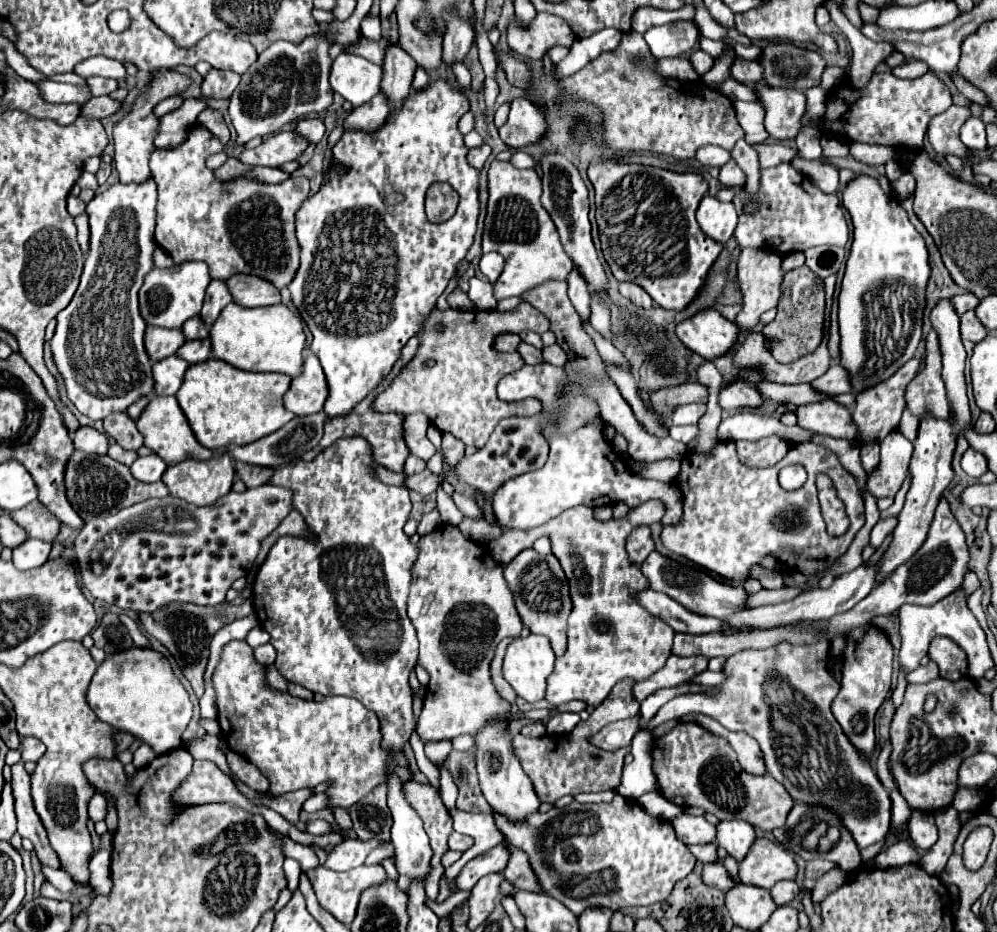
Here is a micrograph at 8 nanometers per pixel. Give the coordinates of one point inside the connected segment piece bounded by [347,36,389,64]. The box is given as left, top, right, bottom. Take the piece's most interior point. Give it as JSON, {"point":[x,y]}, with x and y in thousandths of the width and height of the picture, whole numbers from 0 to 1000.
{"point":[374,55]}

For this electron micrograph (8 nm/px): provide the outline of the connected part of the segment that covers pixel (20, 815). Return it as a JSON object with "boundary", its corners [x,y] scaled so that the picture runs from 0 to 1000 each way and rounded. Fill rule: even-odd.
{"boundary":[[[23,815],[13,820],[11,828],[13,828],[11,843],[13,843],[15,871],[17,871],[17,893],[23,899],[29,899],[33,903],[37,921],[43,929],[61,933],[63,927],[61,927],[57,914],[53,914],[53,910],[47,901],[45,886],[41,884],[41,880],[33,867],[33,858],[31,858],[31,850],[29,850],[29,830],[23,824]]]}

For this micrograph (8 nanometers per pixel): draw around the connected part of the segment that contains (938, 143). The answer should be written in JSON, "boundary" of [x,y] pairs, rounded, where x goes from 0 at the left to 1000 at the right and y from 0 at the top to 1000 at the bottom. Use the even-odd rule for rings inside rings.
{"boundary":[[[954,114],[948,120],[944,120],[944,124],[938,124],[932,131],[930,146],[932,146],[932,152],[934,152],[934,157],[936,157],[936,161],[940,163],[942,170],[956,165],[956,167],[972,174],[974,178],[984,174],[962,150],[962,137],[966,135],[966,131],[972,124],[974,124],[974,120],[972,120],[970,114]]]}

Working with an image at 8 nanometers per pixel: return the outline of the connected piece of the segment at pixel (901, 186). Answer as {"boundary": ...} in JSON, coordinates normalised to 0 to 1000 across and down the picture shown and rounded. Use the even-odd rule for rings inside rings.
{"boundary":[[[910,182],[902,193],[894,195],[894,202],[896,202],[896,206],[898,206],[898,210],[900,210],[902,215],[914,210],[916,204],[918,204],[918,191],[916,191],[916,187]]]}

